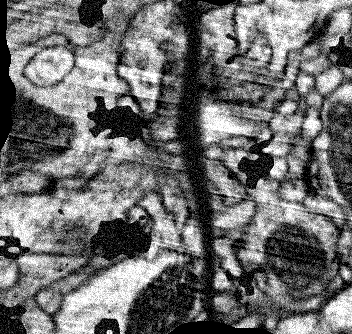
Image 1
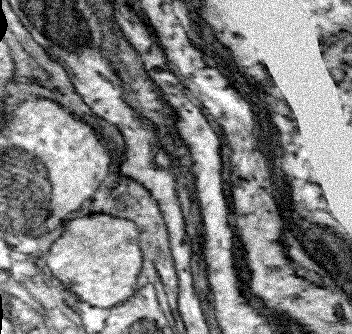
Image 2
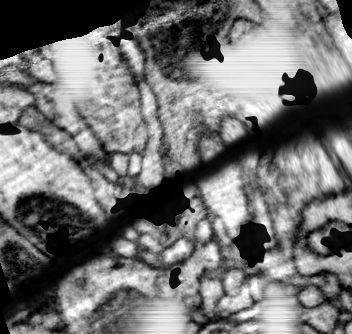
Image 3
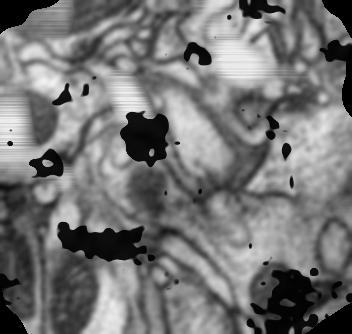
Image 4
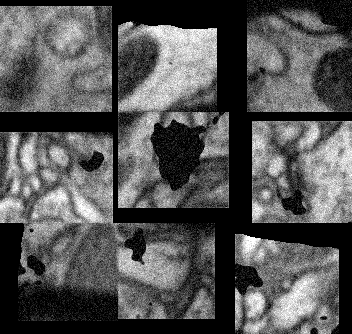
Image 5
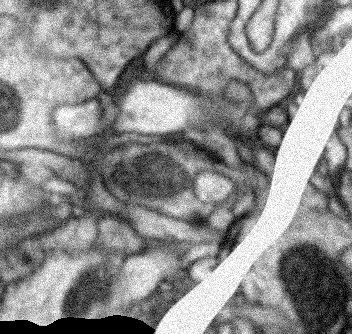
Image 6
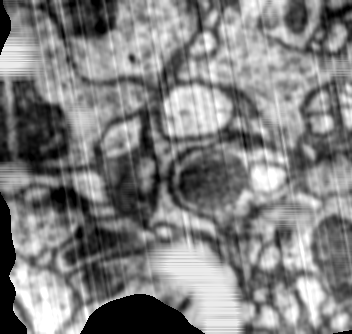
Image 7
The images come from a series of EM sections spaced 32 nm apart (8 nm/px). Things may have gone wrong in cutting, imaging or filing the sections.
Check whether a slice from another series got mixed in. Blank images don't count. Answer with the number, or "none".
2

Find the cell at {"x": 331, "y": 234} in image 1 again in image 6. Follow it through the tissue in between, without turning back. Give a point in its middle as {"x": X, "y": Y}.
{"x": 297, "y": 272}

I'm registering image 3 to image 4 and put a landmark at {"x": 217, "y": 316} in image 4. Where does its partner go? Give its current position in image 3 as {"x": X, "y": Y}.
{"x": 126, "y": 89}

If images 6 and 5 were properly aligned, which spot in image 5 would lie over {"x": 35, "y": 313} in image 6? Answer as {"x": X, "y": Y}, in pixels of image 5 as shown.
{"x": 187, "y": 59}

